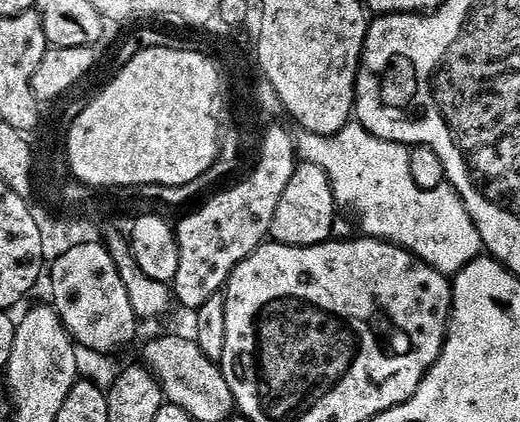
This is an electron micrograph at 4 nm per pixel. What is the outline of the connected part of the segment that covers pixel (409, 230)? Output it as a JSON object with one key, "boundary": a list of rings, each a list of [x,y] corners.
{"boundary":[[[348,124],[336,134],[325,138],[319,134],[303,133],[299,139],[296,154],[302,162],[311,162],[319,166],[328,176],[334,190],[334,201],[339,207],[347,206],[358,213],[358,222],[362,225],[361,233],[367,238],[380,238],[394,246],[402,246],[414,257],[424,260],[441,274],[453,276],[459,274],[469,262],[483,253],[482,237],[464,204],[464,200],[453,186],[443,184],[435,190],[425,190],[412,180],[410,150],[398,142],[389,142],[357,124]]]}

